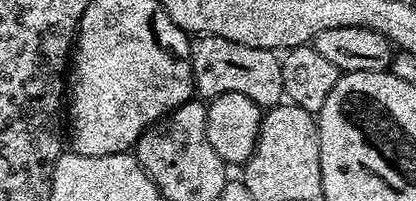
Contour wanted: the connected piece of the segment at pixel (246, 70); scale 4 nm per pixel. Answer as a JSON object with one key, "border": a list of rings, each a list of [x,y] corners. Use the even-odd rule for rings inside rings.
{"border":[[[216,35],[191,39],[191,81],[196,92],[210,101],[221,93],[245,93],[260,109],[270,109],[284,102],[281,59],[274,50],[250,47]]]}

